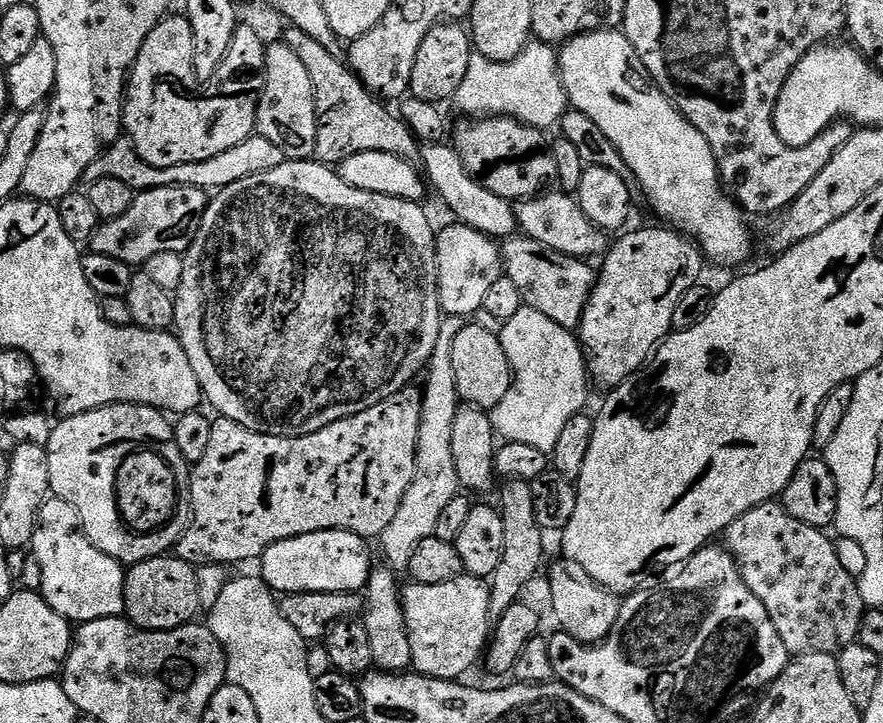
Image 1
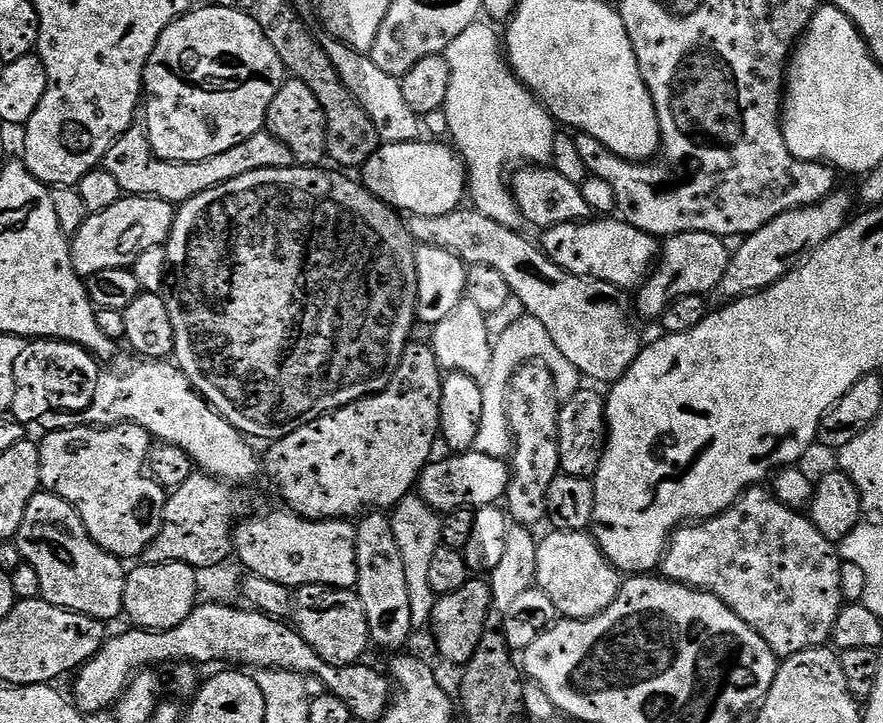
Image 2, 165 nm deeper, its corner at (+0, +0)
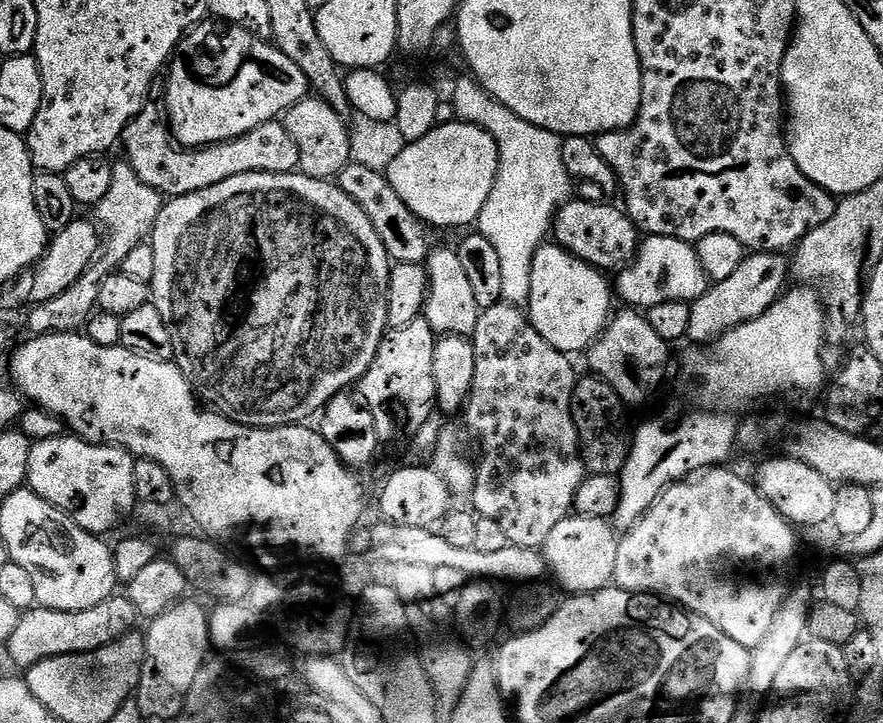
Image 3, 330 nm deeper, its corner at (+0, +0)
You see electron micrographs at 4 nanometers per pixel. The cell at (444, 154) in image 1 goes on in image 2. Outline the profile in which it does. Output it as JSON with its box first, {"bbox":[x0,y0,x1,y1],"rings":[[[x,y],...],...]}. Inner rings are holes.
{"bbox":[322,35,421,144],"rings":[[[325,35],[322,43],[331,61],[334,62],[340,80],[348,87],[349,94],[355,96],[356,103],[366,110],[370,122],[374,122],[383,143],[405,144],[411,140],[421,139],[421,113],[410,110],[410,102],[406,94],[402,94],[402,83],[397,77],[382,70],[382,66],[372,61],[371,55],[356,52],[330,35]]]}

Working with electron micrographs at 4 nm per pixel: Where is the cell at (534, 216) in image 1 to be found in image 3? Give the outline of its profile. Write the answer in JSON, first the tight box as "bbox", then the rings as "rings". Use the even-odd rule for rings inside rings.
{"bbox":[614,235,709,310],"rings":[[[645,235],[632,263],[621,268],[614,280],[615,295],[636,310],[647,310],[661,302],[691,302],[706,294],[709,287],[708,271],[702,266],[695,247],[687,240],[669,236]]]}

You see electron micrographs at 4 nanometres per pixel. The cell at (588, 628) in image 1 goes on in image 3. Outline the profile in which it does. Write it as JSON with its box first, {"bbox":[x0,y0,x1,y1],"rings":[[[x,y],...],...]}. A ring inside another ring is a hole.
{"bbox":[542,514,620,596],"rings":[[[570,514],[562,522],[558,522],[554,530],[550,530],[542,551],[550,576],[565,588],[565,593],[581,596],[612,584],[619,545],[620,536],[609,521]]]}

